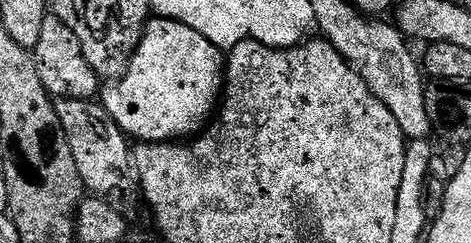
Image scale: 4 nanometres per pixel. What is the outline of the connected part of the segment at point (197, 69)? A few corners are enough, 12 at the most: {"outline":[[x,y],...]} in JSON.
{"outline":[[153,17],[102,105],[129,139],[213,121],[225,55]]}

